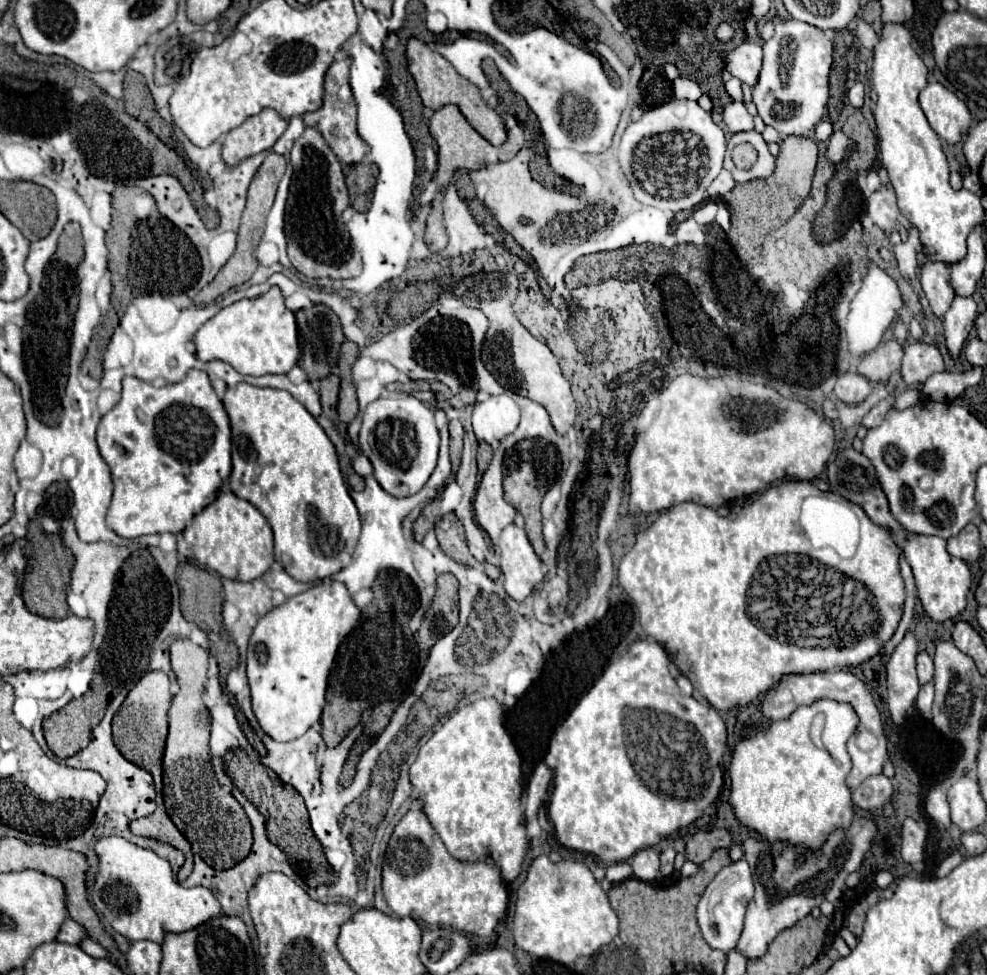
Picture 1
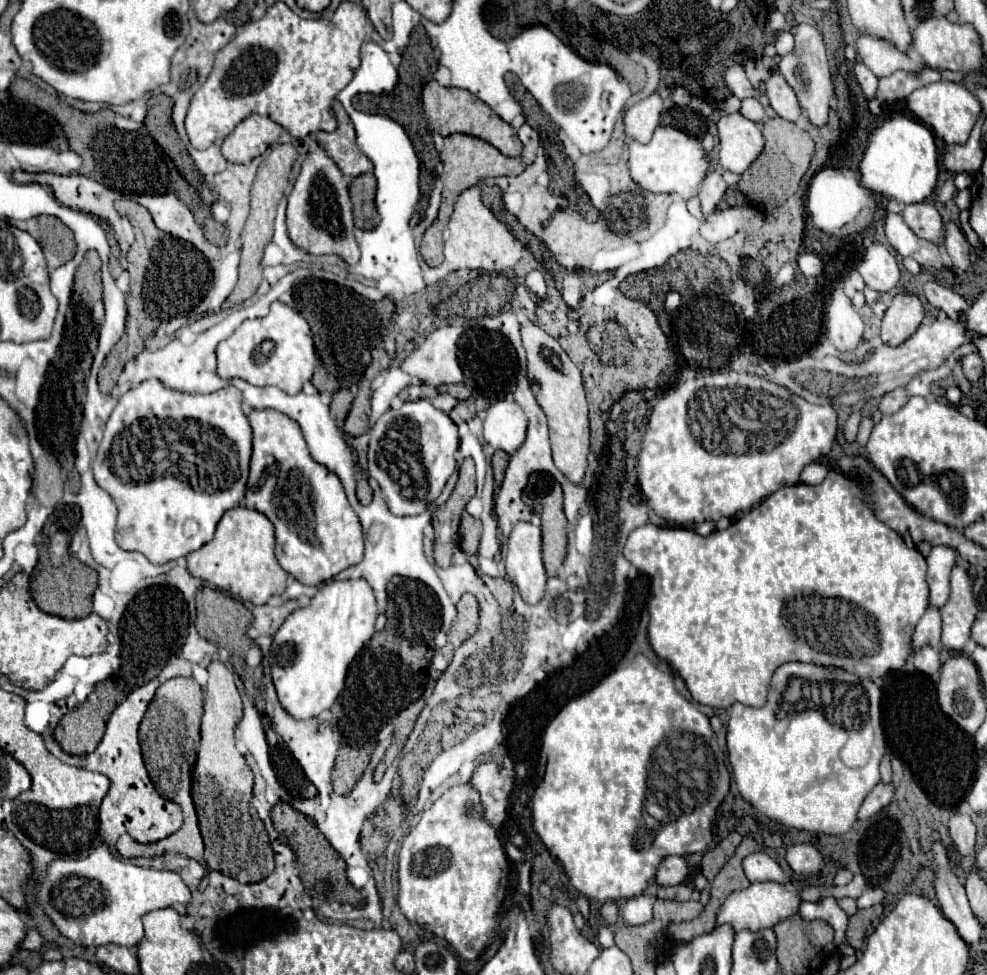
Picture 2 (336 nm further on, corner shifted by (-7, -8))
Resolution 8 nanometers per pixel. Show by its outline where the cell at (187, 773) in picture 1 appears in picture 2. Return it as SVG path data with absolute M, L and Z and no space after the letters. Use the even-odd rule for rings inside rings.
M212 661L208 673L210 679L206 685L204 717L200 729L202 741L192 779L192 799L206 845L204 859L210 869L220 871L240 883L260 883L274 869L274 853L264 823L250 805L254 775L244 755L234 745L234 729L242 719L242 697L236 689L234 673L228 671L224 663Z

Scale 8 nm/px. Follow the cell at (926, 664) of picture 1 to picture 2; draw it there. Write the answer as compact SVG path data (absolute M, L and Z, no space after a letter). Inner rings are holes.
M924 645L920 649L916 649L914 653L914 667L926 675L934 675L940 669L940 659L938 659L938 651L930 645Z

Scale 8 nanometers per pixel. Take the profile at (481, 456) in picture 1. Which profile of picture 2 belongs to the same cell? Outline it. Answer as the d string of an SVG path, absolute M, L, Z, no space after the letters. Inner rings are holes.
M496 451L496 453L494 453L494 457L492 457L492 469L494 469L496 483L500 483L500 481L502 481L502 475L504 475L506 463L508 463L508 453L504 453L504 451Z

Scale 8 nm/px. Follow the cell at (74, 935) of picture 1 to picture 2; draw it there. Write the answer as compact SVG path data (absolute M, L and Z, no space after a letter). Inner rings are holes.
M28 929L28 933L26 933L26 937L20 941L20 949L28 949L28 951L36 951L36 949L40 949L42 947L42 935L36 931L36 929Z

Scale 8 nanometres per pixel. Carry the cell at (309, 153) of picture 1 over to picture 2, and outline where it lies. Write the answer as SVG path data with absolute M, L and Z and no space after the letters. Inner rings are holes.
M322 147L312 149L302 163L302 171L288 197L286 225L290 239L312 255L340 255L348 265L360 261L360 251L354 241L352 203L348 195L350 179L342 175L336 163Z

